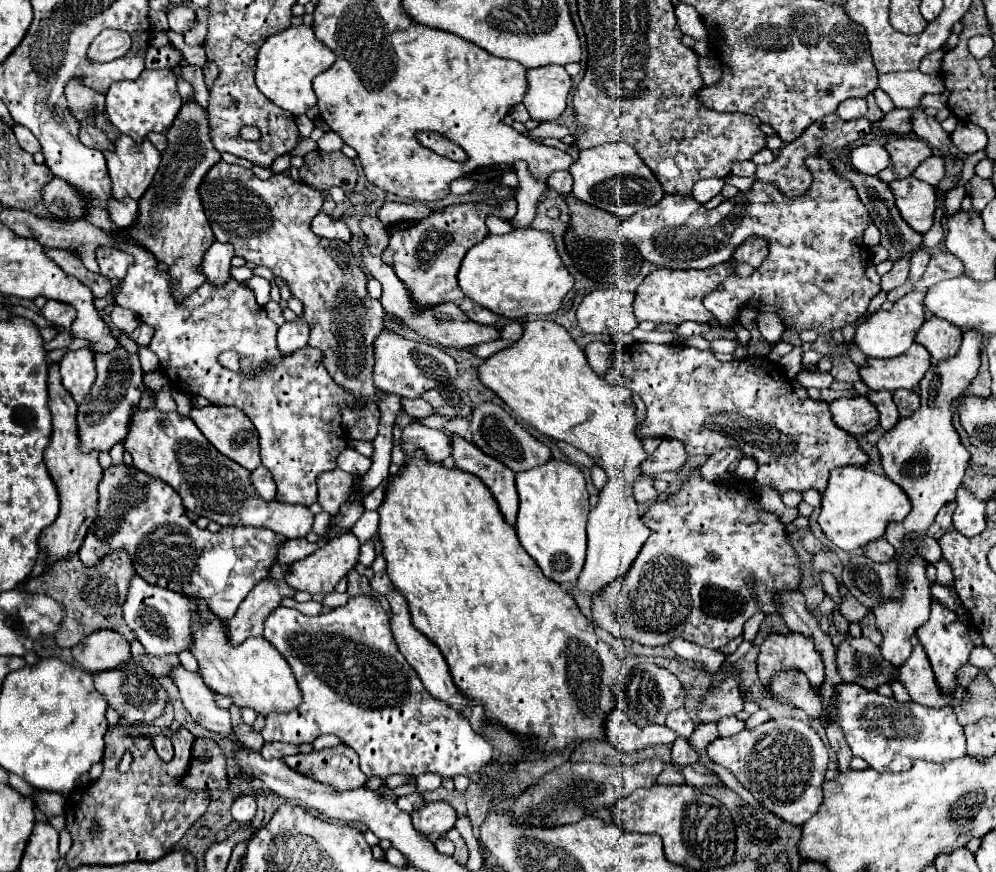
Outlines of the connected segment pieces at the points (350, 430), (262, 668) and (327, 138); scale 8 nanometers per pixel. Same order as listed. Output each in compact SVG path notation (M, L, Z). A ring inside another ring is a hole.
M368 402L364 408L342 408L342 428L354 440L374 440L378 432L380 410L376 402Z
M216 616L214 624L210 628L204 628L194 632L196 642L192 648L192 654L196 656L200 664L200 674L206 678L206 684L224 696L234 698L234 704L240 708L252 708L262 716L268 716L272 712L288 712L296 708L296 702L302 702L302 692L298 688L298 682L288 666L288 662L278 654L278 650L268 644L262 636L248 638L238 648L230 648L226 644L226 636L222 636L222 620Z
M326 132L326 134L318 140L318 148L320 148L320 150L326 150L326 152L342 150L342 146L344 146L344 140L342 140L336 132Z

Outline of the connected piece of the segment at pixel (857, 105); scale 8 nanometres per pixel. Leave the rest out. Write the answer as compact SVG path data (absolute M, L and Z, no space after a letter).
M850 98L846 102L842 102L836 108L836 116L842 120L854 120L854 118L862 118L866 114L866 100L864 98Z

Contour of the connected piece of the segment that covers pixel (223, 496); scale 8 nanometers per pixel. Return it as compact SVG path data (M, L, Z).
M158 408L132 410L126 450L132 454L134 466L142 472L170 484L184 500L188 512L206 516L220 526L260 526L270 528L284 538L306 538L312 530L314 516L306 506L264 500L250 482L250 472L230 458L222 456L198 430L198 426L178 412L162 412Z

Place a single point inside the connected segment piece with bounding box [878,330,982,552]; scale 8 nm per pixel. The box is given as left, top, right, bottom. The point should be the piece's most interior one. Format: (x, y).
(923, 454)

